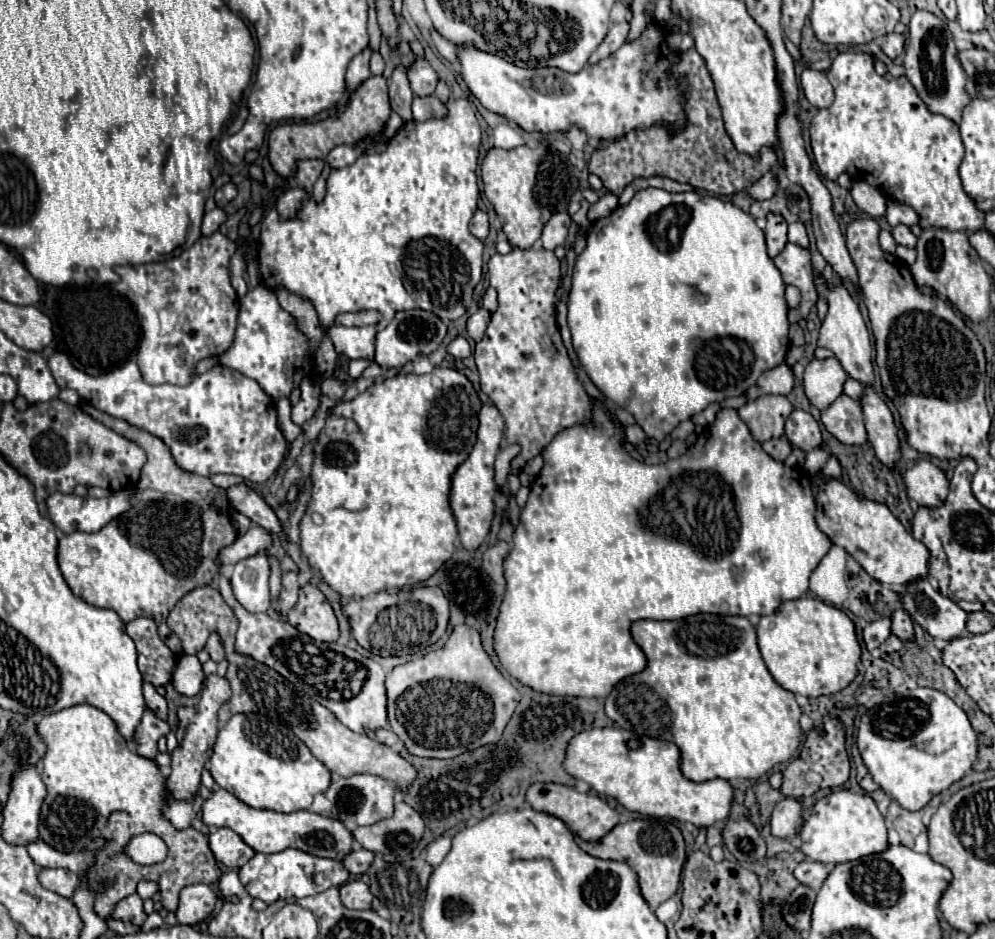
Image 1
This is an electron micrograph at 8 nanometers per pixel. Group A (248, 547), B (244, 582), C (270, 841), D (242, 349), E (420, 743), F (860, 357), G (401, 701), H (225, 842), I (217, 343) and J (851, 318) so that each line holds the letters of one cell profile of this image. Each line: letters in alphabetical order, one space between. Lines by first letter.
A
B
C
D
E G
F J
H
I

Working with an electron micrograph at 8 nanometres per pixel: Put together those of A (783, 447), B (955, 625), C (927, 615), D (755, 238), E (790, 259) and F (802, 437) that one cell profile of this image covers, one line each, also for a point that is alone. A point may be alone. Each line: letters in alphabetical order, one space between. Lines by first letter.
A
B C
D
E
F

